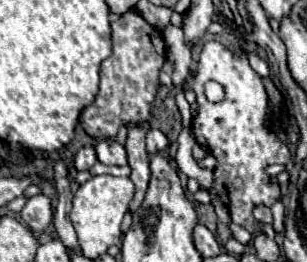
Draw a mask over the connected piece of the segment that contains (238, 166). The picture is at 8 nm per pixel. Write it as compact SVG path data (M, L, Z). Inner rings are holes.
M206 41L204 47L202 47L202 53L200 53L200 59L196 63L196 69L190 73L190 77L186 79L184 83L184 91L194 91L196 93L196 101L198 101L198 113L194 115L192 119L192 135L194 139L198 141L198 145L202 145L204 149L208 149L214 157L216 157L216 169L214 169L214 183L212 183L212 189L210 195L218 197L228 213L230 213L230 219L244 227L246 231L250 233L256 233L260 231L260 223L254 219L252 215L252 209L258 207L258 205L264 205L264 207L272 207L278 197L280 197L280 185L278 183L272 183L272 177L266 173L266 167L268 165L274 165L274 163L286 163L290 159L290 151L288 147L266 127L266 107L268 107L268 97L266 97L266 91L264 91L264 85L262 85L262 79L252 71L252 67L248 65L248 59L246 55L242 57L236 57L234 53L242 53L242 51L234 51L234 49L226 49L222 47L218 41ZM208 79L214 79L216 83L220 83L224 87L224 101L220 103L210 103L204 95L204 83Z

